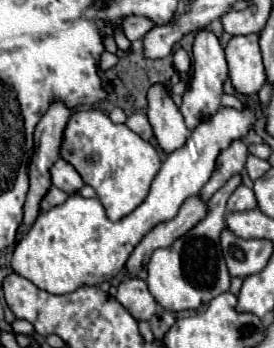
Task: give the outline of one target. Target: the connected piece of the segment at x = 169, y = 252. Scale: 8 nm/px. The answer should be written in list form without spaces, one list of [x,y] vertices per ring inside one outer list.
[[[233,175],[211,199],[207,219],[197,223],[187,235],[179,237],[171,247],[157,249],[147,265],[147,285],[155,301],[167,311],[197,311],[213,297],[229,291],[229,271],[219,247],[219,233],[225,229],[225,203],[231,193],[241,185],[241,175]]]

